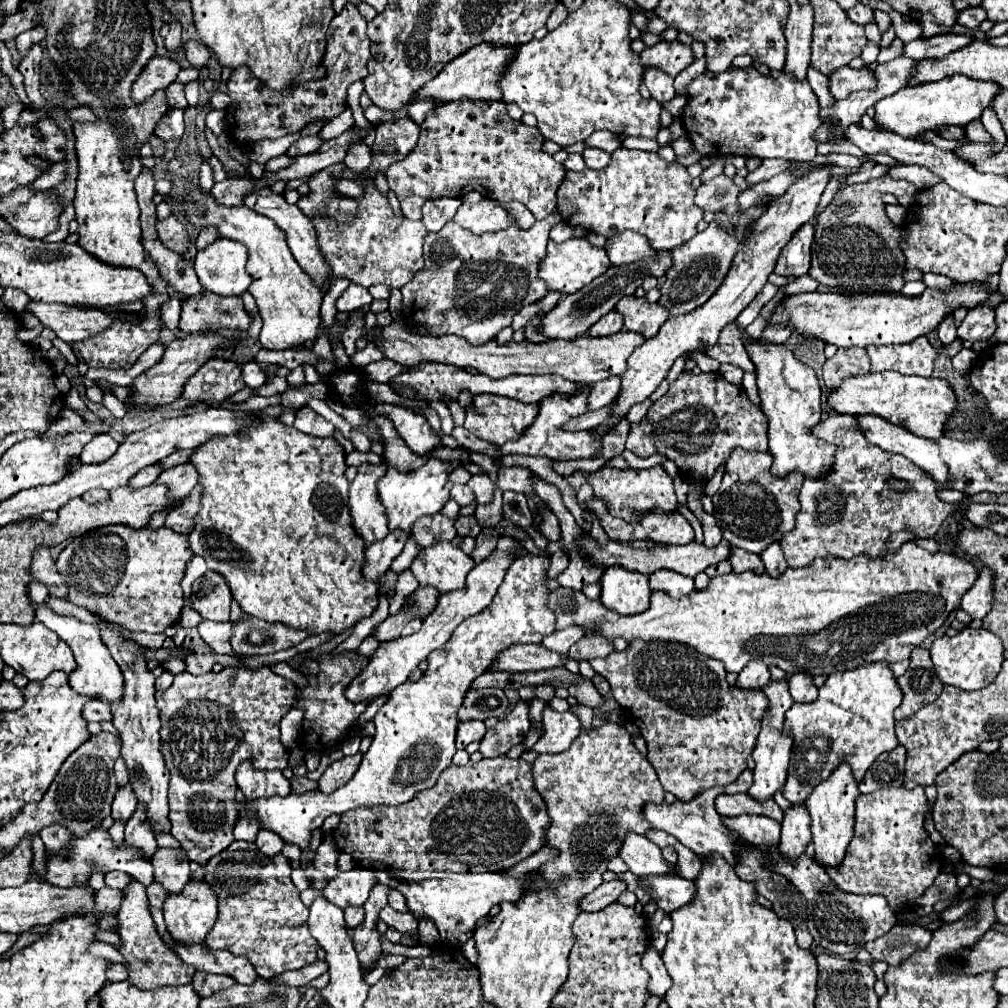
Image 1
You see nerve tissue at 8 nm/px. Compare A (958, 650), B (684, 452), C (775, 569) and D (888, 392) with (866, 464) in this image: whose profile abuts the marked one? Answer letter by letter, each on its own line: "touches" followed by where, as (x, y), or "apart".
A: apart
B: apart
C: touches (783, 554)
D: touches (845, 413)

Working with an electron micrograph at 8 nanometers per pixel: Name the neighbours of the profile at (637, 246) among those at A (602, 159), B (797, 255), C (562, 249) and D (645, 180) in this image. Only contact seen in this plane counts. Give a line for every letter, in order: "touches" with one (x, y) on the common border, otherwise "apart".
A: apart
B: apart
C: touches (608, 256)
D: touches (637, 233)

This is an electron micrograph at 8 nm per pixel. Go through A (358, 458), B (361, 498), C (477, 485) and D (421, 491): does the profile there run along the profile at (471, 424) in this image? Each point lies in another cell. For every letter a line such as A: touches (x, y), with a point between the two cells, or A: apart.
A: apart
B: apart
C: apart
D: apart

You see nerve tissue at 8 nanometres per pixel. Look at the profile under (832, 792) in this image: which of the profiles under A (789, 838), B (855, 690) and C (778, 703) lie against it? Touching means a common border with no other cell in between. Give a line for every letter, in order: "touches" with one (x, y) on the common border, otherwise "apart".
A: touches (809, 821)
B: touches (830, 775)
C: apart

